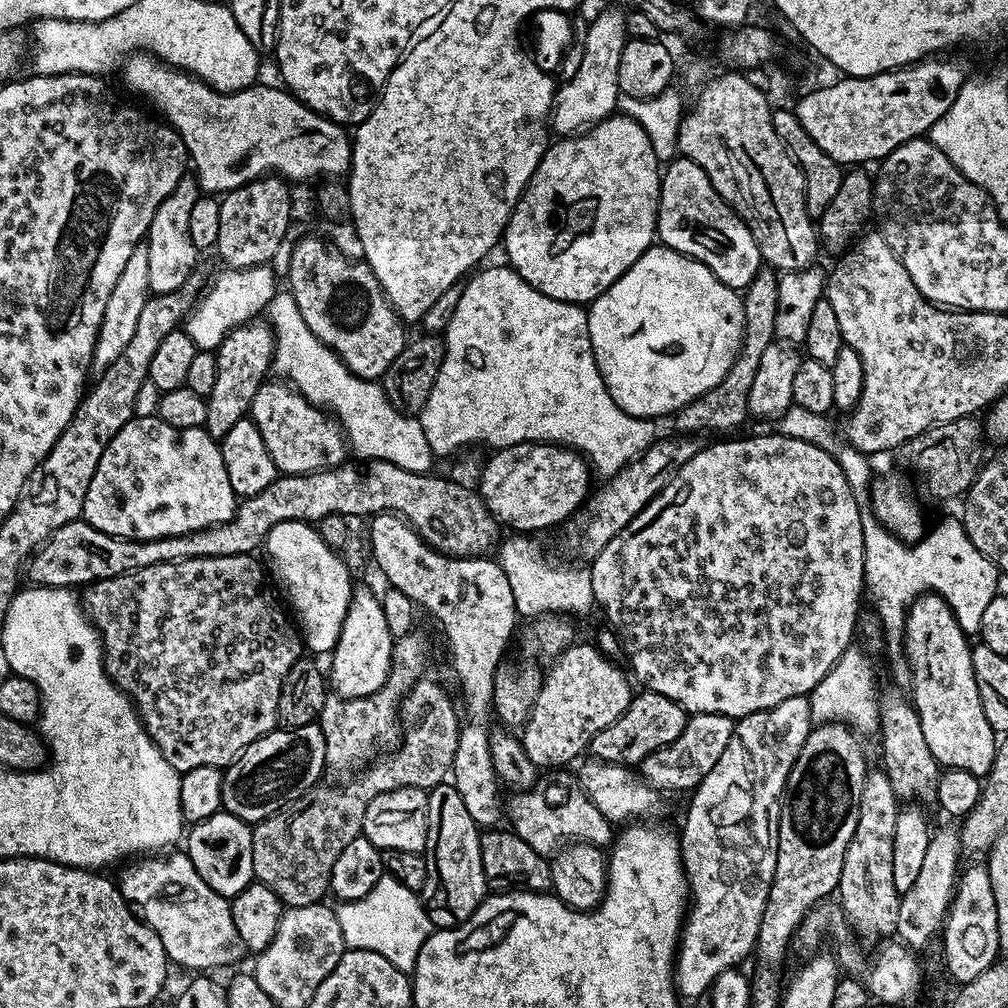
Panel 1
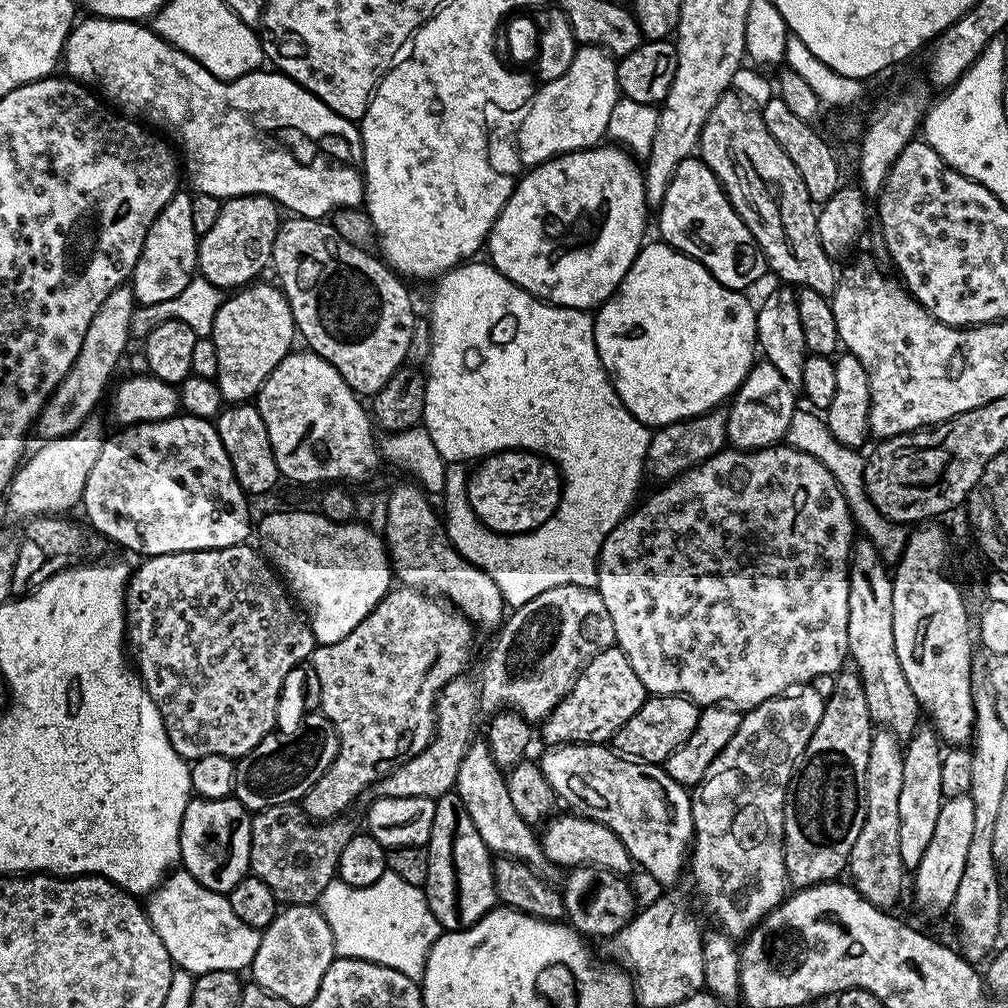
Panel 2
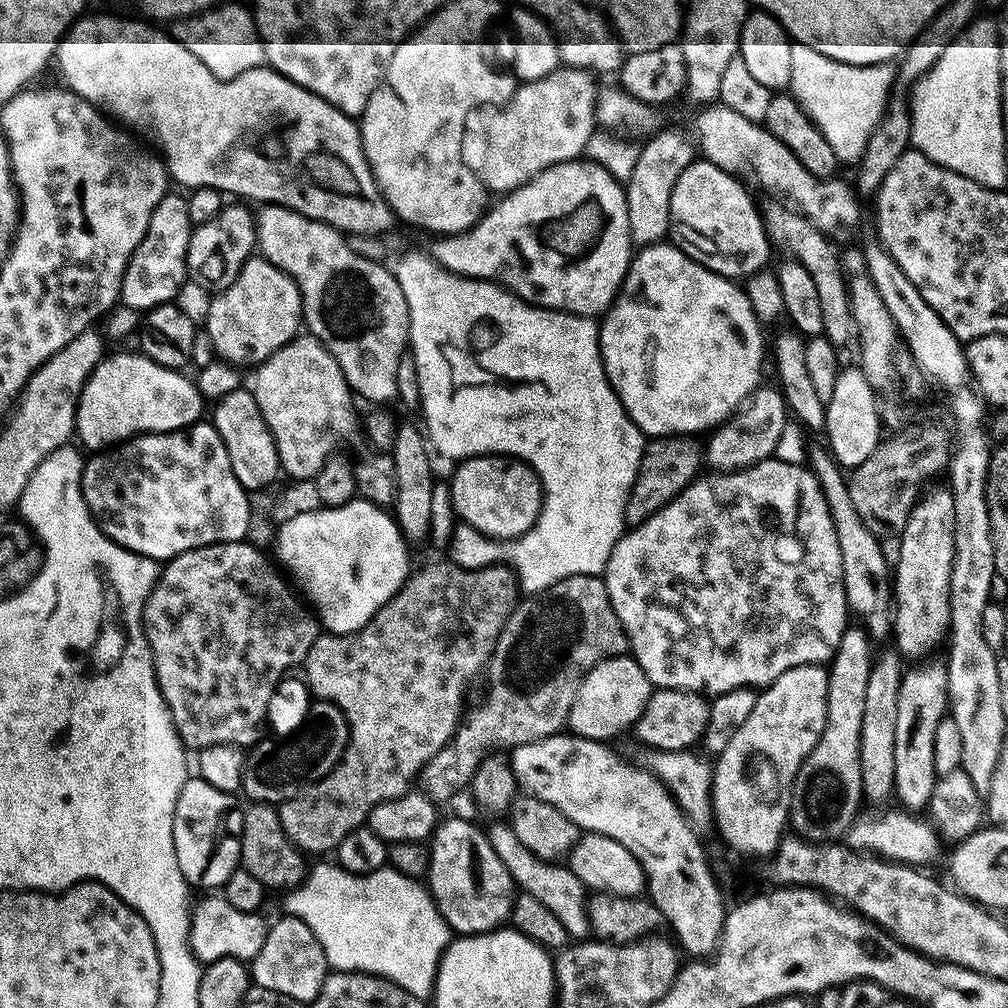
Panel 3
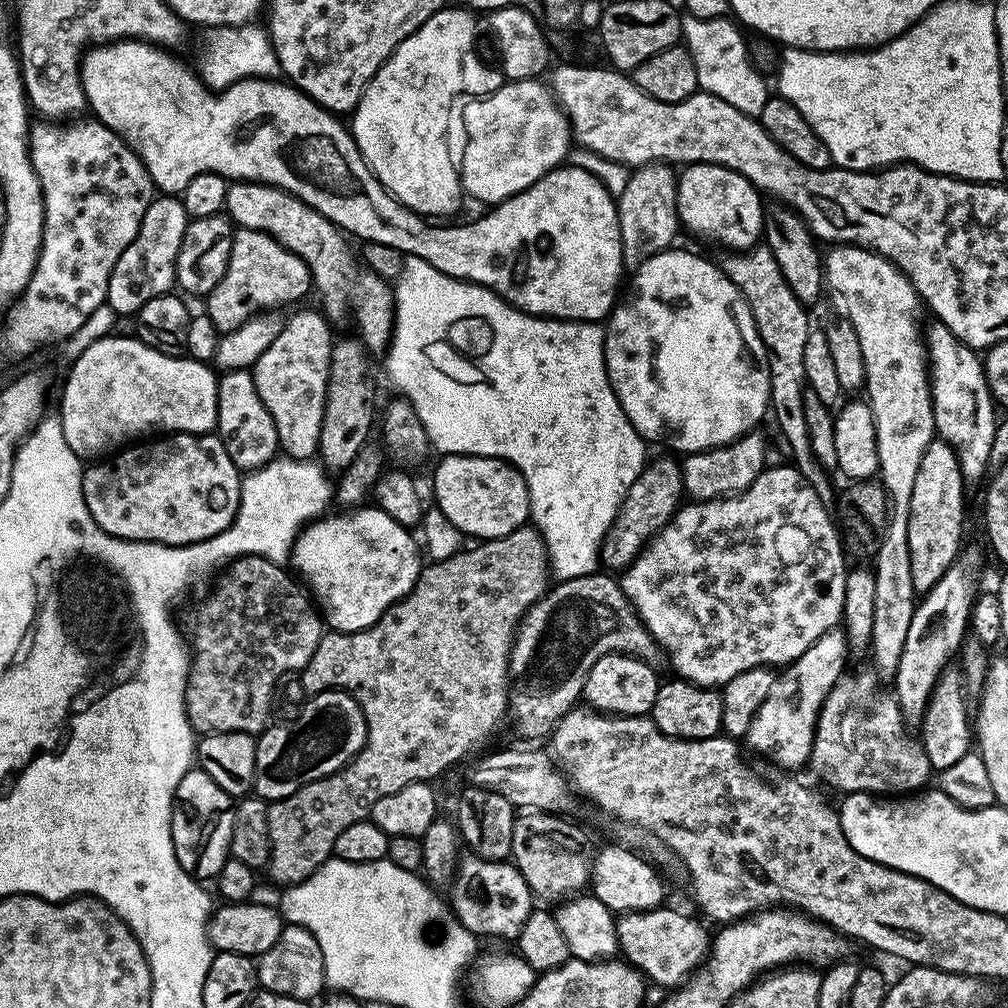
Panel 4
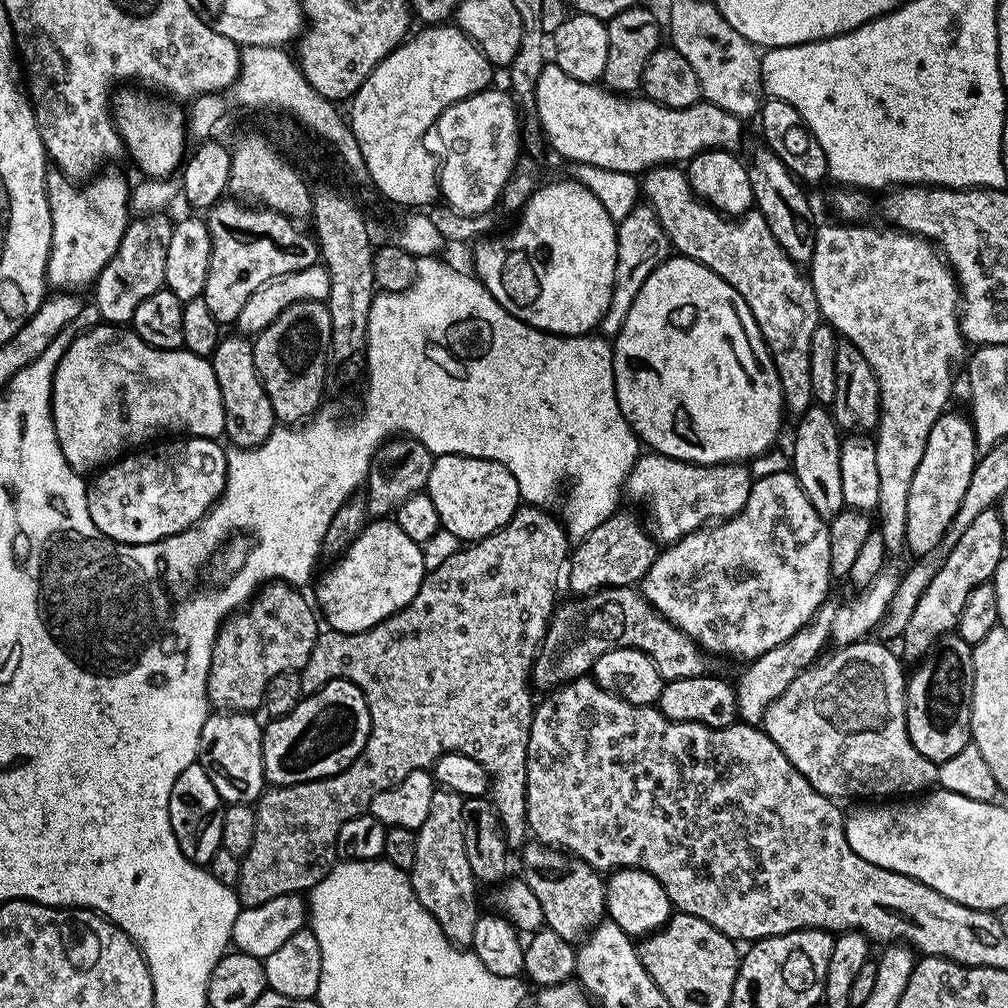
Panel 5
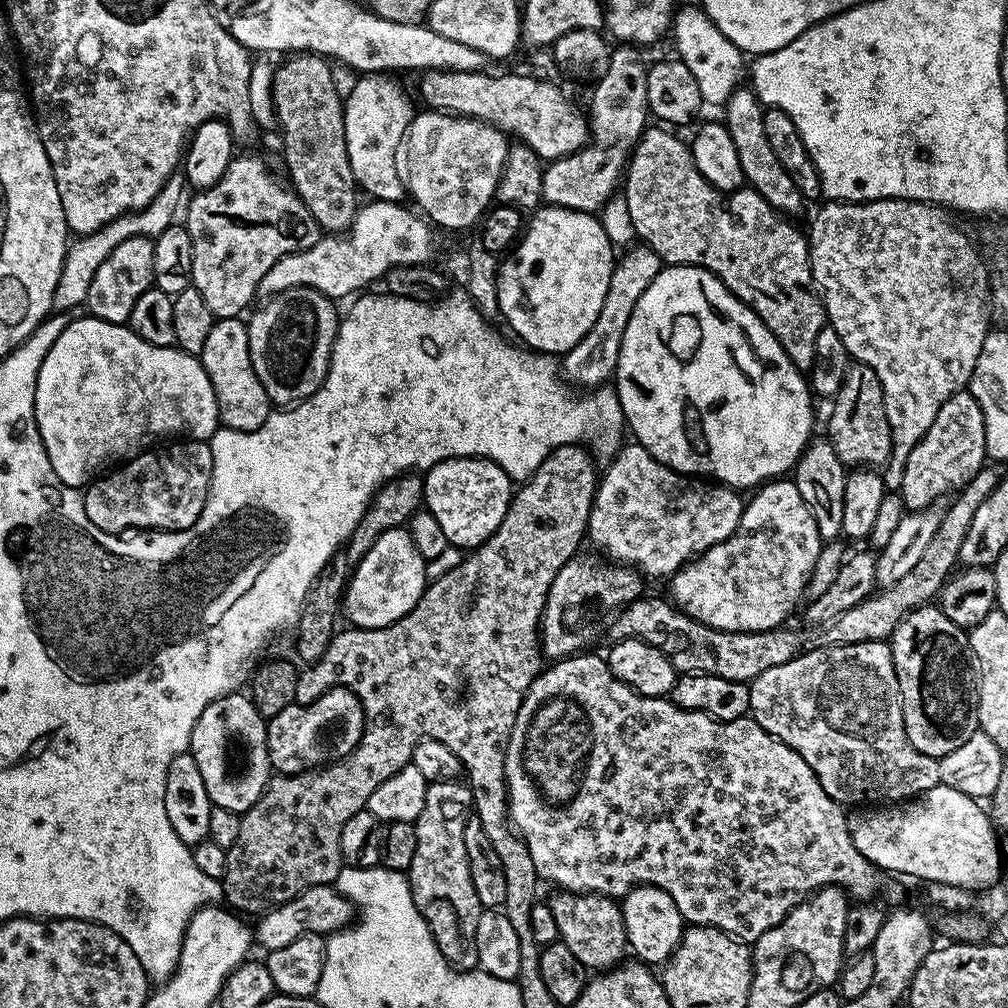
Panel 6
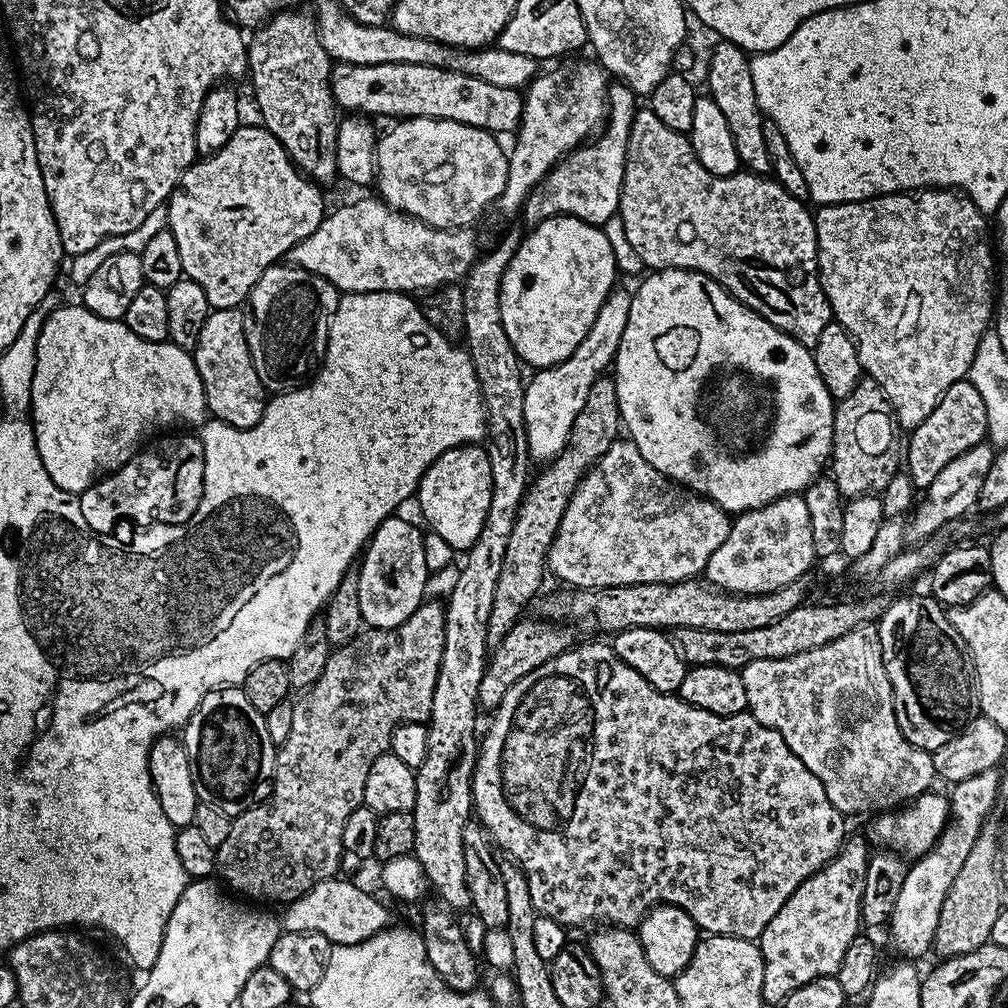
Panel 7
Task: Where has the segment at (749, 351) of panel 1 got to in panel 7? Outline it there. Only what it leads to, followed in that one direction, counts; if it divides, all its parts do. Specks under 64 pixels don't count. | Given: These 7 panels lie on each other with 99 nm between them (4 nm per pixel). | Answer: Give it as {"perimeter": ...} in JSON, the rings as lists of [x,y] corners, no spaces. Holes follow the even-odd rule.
{"perimeter":[[[535,618],[536,620],[532,621],[528,619],[517,620],[516,625],[491,651],[488,666],[484,670],[482,686],[478,686],[478,704],[481,709],[498,707],[503,702],[508,688],[514,687],[516,683],[519,685],[546,662],[558,658],[563,652],[567,652],[569,648],[573,647],[572,632],[560,625],[563,623],[549,622],[543,618]]]}

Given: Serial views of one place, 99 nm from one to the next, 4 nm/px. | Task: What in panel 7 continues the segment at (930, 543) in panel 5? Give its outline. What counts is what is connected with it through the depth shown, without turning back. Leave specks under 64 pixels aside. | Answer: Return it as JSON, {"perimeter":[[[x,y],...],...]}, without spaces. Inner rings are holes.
{"perimeter":[[[967,378],[954,382],[946,390],[946,394],[942,394],[938,406],[934,406],[934,410],[930,410],[930,418],[926,418],[926,422],[922,422],[917,428],[911,429],[909,436],[912,437],[908,440],[906,471],[910,474],[913,486],[918,490],[927,490],[930,482],[934,482],[934,478],[938,478],[938,473],[949,462],[954,462],[954,458],[958,458],[958,454],[985,443],[987,435],[986,402],[982,402],[982,394],[978,394],[978,390],[974,390],[974,386]]]}

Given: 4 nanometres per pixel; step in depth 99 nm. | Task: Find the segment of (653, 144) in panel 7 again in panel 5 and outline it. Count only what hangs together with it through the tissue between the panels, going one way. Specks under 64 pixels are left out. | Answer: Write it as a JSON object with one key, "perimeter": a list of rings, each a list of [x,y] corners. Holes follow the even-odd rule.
{"perimeter":[[[683,167],[649,168],[642,176],[642,196],[654,210],[662,230],[666,230],[669,245],[679,255],[714,270],[750,306],[778,370],[787,415],[803,416],[814,404],[810,386],[810,337],[822,323],[811,279],[805,273],[803,276],[800,273],[803,271],[778,246],[759,210],[749,210],[733,218],[711,208],[692,189]]]}

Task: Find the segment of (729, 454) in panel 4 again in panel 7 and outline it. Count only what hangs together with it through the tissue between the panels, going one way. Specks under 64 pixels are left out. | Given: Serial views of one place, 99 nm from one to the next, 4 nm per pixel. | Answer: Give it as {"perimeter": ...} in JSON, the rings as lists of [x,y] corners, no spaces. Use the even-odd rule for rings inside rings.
{"perimeter":[[[620,438],[616,443],[610,446],[610,450],[606,450],[606,454],[602,454],[597,460],[596,465],[588,472],[587,476],[582,478],[582,482],[574,490],[574,494],[568,500],[566,506],[566,514],[560,523],[558,534],[554,538],[554,542],[548,551],[547,571],[552,572],[560,580],[565,580],[565,585],[572,588],[617,588],[618,586],[630,586],[631,584],[645,584],[646,582],[662,582],[663,584],[673,584],[679,580],[691,580],[699,577],[701,573],[707,569],[710,562],[710,554],[714,554],[714,550],[718,550],[718,546],[722,546],[722,542],[726,542],[726,538],[732,529],[732,520],[729,513],[720,509],[712,500],[706,496],[701,496],[699,492],[694,492],[690,488],[685,488],[683,484],[676,483],[668,476],[663,476],[658,470],[654,470],[654,466],[650,466],[650,462],[646,462],[646,458],[642,458],[642,454],[638,450],[638,446],[632,443],[631,439]]]}

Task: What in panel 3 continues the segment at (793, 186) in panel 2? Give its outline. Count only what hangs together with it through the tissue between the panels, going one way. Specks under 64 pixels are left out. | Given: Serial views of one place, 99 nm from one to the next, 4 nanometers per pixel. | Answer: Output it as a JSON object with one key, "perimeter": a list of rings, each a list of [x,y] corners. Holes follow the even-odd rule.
{"perimeter":[[[772,198],[768,205],[763,205],[762,217],[768,239],[777,253],[797,260],[806,270],[810,270],[810,278],[818,289],[818,299],[822,306],[822,326],[824,337],[837,346],[853,343],[854,325],[852,322],[852,301],[848,298],[848,280],[840,269],[840,256],[831,244],[829,237],[819,232],[804,215],[787,203]],[[780,203],[780,204],[779,204]]]}

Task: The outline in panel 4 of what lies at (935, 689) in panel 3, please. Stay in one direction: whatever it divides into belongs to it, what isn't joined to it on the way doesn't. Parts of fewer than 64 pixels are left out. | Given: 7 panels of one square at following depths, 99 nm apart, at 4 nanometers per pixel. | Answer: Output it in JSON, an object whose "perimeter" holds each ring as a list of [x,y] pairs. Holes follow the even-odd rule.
{"perimeter":[[[961,551],[956,558],[956,563],[934,582],[934,586],[928,592],[919,597],[914,618],[910,618],[910,630],[906,633],[906,642],[902,645],[902,658],[898,658],[898,666],[894,677],[894,695],[901,712],[904,714],[904,722],[909,726],[918,726],[924,721],[924,711],[932,697],[932,691],[936,685],[936,680],[945,668],[949,667],[948,660],[961,651],[966,637],[970,632],[970,621],[972,619],[972,601],[978,594],[976,579],[980,576],[980,556],[976,552]]]}

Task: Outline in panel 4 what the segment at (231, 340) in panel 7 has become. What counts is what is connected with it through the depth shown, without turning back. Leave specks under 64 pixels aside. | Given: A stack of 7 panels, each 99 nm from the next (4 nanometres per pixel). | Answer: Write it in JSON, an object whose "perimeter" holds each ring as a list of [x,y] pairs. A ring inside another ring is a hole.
{"perimeter":[[[239,368],[226,372],[217,379],[215,431],[226,446],[226,454],[230,454],[234,466],[241,473],[247,474],[277,459],[280,452],[278,430],[274,430],[274,418],[270,418],[266,402],[258,398],[258,386],[254,386],[249,369]]]}

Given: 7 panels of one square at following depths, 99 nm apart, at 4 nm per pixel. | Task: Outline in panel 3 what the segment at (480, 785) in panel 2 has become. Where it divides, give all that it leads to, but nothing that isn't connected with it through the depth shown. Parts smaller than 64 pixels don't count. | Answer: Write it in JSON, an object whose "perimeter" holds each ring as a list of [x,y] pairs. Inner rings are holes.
{"perimeter":[[[496,822],[493,824],[496,825],[492,828],[489,827],[486,837],[494,847],[498,858],[502,859],[503,865],[510,871],[511,878],[517,887],[553,910],[562,926],[566,927],[571,939],[585,939],[591,928],[587,912],[588,890],[581,880],[565,865],[553,861],[543,861],[527,850],[516,837],[509,823]]]}

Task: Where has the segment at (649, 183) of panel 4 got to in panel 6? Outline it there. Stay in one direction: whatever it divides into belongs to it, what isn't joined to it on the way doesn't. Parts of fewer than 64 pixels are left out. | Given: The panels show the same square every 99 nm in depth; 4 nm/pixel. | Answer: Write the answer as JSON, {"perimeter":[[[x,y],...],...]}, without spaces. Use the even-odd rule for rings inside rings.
{"perimeter":[[[640,242],[629,247],[624,257],[617,259],[612,265],[610,274],[610,290],[606,290],[606,299],[602,301],[602,311],[598,314],[598,322],[590,326],[588,333],[562,356],[562,376],[569,385],[581,384],[581,389],[591,390],[607,385],[613,379],[616,363],[620,357],[622,338],[626,334],[626,322],[630,322],[630,314],[634,314],[634,306],[638,306],[638,298],[646,291],[646,286],[654,282],[660,272],[662,261],[654,250]]]}

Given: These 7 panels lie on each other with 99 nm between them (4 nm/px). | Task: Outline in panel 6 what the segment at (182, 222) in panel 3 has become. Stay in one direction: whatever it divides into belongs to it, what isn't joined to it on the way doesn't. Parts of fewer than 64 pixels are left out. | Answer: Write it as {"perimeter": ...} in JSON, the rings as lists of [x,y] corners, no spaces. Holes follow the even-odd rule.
{"perimeter":[[[135,236],[126,238],[102,266],[94,274],[94,282],[90,282],[90,290],[86,308],[91,315],[111,324],[127,325],[130,314],[134,310],[134,302],[142,298],[147,288],[153,287],[154,281],[154,248],[155,243],[149,237]]]}

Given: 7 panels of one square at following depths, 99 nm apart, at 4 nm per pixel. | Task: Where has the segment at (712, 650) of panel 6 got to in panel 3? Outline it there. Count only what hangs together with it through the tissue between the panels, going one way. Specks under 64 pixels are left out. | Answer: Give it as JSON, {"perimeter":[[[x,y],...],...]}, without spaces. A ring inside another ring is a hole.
{"perimeter":[[[571,576],[565,580],[560,580],[557,584],[550,586],[544,592],[537,592],[529,595],[527,598],[521,599],[508,616],[508,621],[506,621],[502,626],[502,634],[498,634],[498,642],[494,646],[491,658],[488,660],[488,666],[486,669],[486,677],[488,676],[488,689],[484,692],[484,701],[482,701],[481,704],[473,710],[473,712],[471,709],[471,711],[467,713],[466,722],[461,723],[459,727],[457,727],[456,733],[453,734],[451,742],[446,746],[442,746],[442,750],[438,750],[438,754],[434,754],[434,758],[430,758],[430,762],[426,762],[424,764],[424,768],[420,771],[420,775],[418,777],[419,791],[430,797],[433,802],[452,800],[460,791],[463,790],[463,788],[465,791],[465,789],[471,785],[474,774],[478,770],[478,766],[489,754],[495,753],[497,749],[511,750],[519,746],[519,744],[538,742],[547,736],[557,735],[557,733],[559,733],[568,723],[570,706],[574,706],[574,698],[578,694],[578,690],[582,686],[582,682],[586,678],[586,674],[589,670],[598,662],[608,660],[611,656],[625,655],[628,651],[628,639],[622,630],[622,626],[618,622],[618,614],[614,614],[614,606],[610,606],[610,594],[606,590],[604,581],[600,576]]]}

